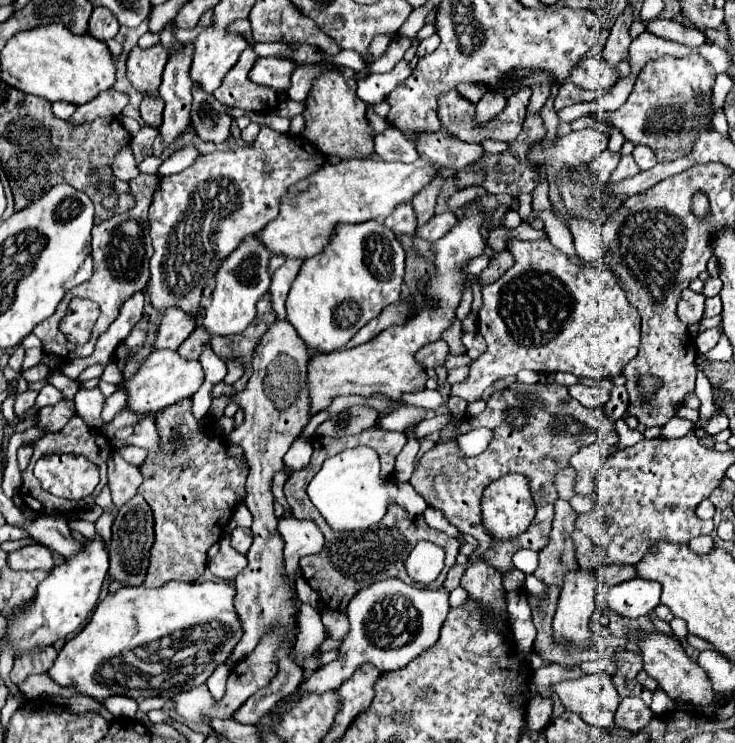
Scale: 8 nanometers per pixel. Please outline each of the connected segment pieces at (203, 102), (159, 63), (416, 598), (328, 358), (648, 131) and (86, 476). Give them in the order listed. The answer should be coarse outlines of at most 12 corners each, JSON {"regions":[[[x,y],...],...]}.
{"regions":[[[191,87],[191,125],[203,141],[225,143],[233,119],[227,107]],[[159,43],[135,47],[127,77],[139,93],[155,99],[165,69]],[[397,577],[347,607],[339,657],[281,703],[335,691],[361,663],[401,669],[439,639],[447,589]],[[477,205],[439,241],[431,307],[375,339],[309,359],[309,413],[339,395],[425,389],[415,353],[461,301],[485,251]],[[699,53],[643,67],[617,111],[597,113],[661,163],[711,125],[713,65]],[[71,454],[41,457],[33,473],[65,499],[91,495],[93,462]]]}

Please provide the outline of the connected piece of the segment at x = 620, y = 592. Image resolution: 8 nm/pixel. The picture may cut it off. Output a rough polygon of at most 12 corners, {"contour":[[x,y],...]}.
{"contour":[[631,579],[609,589],[607,607],[641,617],[659,605],[661,583]]}

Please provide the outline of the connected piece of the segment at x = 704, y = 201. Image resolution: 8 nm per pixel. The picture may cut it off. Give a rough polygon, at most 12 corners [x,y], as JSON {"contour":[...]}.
{"contour":[[703,191],[693,195],[691,209],[699,219],[709,217],[709,199]]}

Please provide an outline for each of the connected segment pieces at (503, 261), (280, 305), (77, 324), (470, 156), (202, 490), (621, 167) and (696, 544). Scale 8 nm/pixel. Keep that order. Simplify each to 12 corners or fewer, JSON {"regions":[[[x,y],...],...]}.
{"regions":[[[503,250],[480,275],[482,287],[497,281],[513,265]],[[287,259],[271,277],[277,317],[285,317],[285,299],[303,259]],[[73,299],[61,331],[75,345],[89,339],[99,307]],[[421,135],[419,155],[453,171],[473,167],[485,157],[483,145]],[[157,415],[139,467],[155,519],[145,587],[197,581],[245,497],[247,463],[199,431]],[[631,155],[621,157],[609,181],[633,177],[639,173]],[[697,537],[689,541],[689,549],[697,555],[711,553],[713,539]]]}

